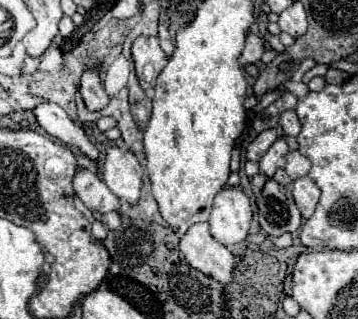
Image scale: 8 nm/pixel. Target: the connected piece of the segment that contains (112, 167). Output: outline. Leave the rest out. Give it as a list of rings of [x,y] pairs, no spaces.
[[[119,147],[107,149],[101,177],[117,197],[129,203],[137,203],[141,191],[141,175],[143,167],[131,151],[123,151]]]

